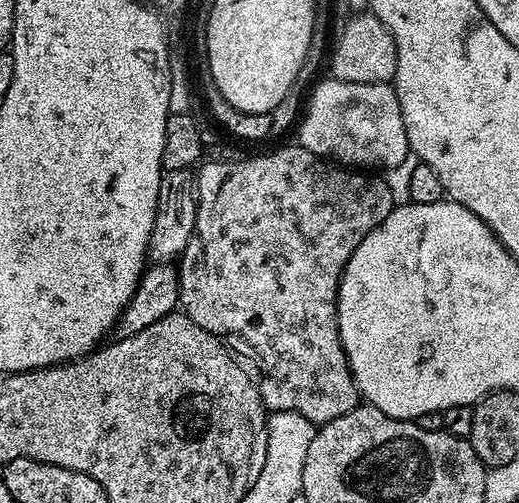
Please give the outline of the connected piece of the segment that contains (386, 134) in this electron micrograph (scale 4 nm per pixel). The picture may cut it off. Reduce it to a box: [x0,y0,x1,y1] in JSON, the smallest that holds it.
[297,76,409,172]

